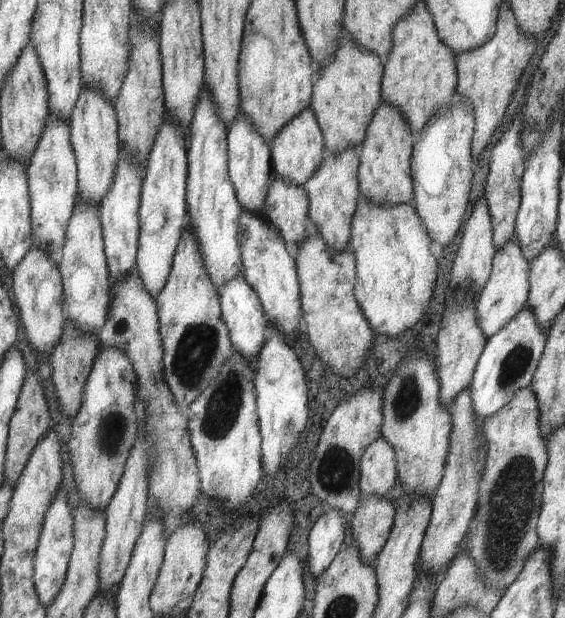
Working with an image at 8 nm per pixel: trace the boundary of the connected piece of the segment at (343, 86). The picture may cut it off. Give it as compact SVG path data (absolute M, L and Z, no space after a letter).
M347 34L340 39L340 50L332 65L319 69L315 76L314 93L311 108L315 111L321 130L324 133L326 148L329 154L340 155L348 149L358 150L368 136L369 125L376 116L377 109L382 102L382 81L384 80L385 59L378 54L360 47Z

